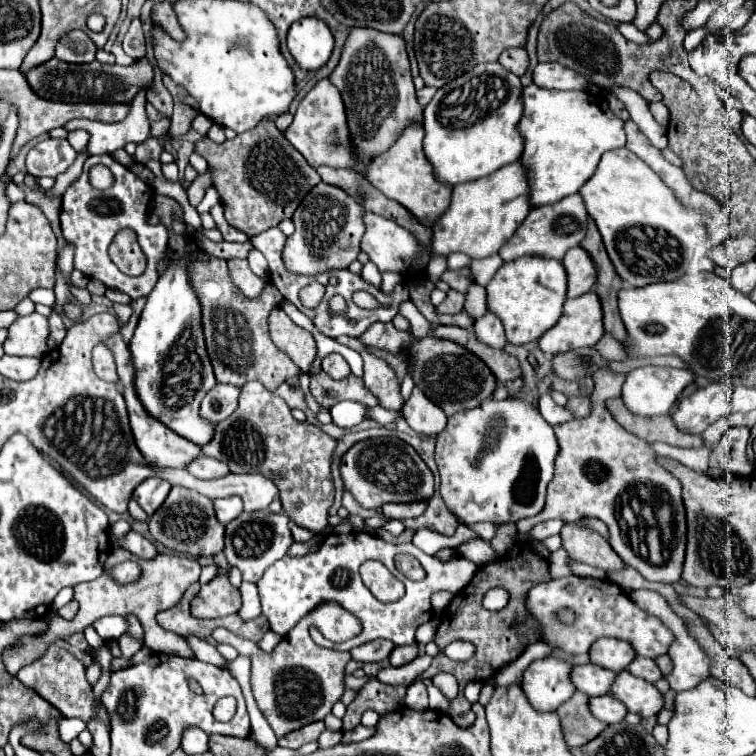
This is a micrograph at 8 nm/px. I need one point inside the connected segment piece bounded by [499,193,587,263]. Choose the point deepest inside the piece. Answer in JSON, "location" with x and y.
{"location":[550,231]}

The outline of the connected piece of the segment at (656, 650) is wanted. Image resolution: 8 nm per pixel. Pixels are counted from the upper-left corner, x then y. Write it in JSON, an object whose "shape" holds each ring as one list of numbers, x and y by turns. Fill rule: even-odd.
{"shape":[[569,575,563,579,553,579,547,583,535,585,525,603,529,615,541,625,541,641,561,649,569,655,587,653,591,643,601,637,613,637,621,641,629,641,637,655,655,659,657,655,667,653,669,645,673,643,671,631,653,615,639,609,627,593,609,579,591,579,591,577,577,577],[561,607,571,607,577,613,577,621,571,627,555,623,555,611]]}

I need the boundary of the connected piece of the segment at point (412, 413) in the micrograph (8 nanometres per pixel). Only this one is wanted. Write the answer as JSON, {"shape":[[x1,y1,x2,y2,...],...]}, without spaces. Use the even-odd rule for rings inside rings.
{"shape":[[413,389,411,399,403,405,403,419,409,423,409,427,421,435,441,433,447,425,447,415,437,409,423,393,421,389]]}

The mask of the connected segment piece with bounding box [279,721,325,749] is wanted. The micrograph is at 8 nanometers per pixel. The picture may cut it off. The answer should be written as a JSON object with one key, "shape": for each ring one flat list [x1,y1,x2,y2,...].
{"shape":[[313,721,289,735,285,735,283,739,279,739,279,745,281,747,289,747,289,749,297,749,305,743,311,743,311,741,317,741,317,737,325,731,325,723,323,721]]}

